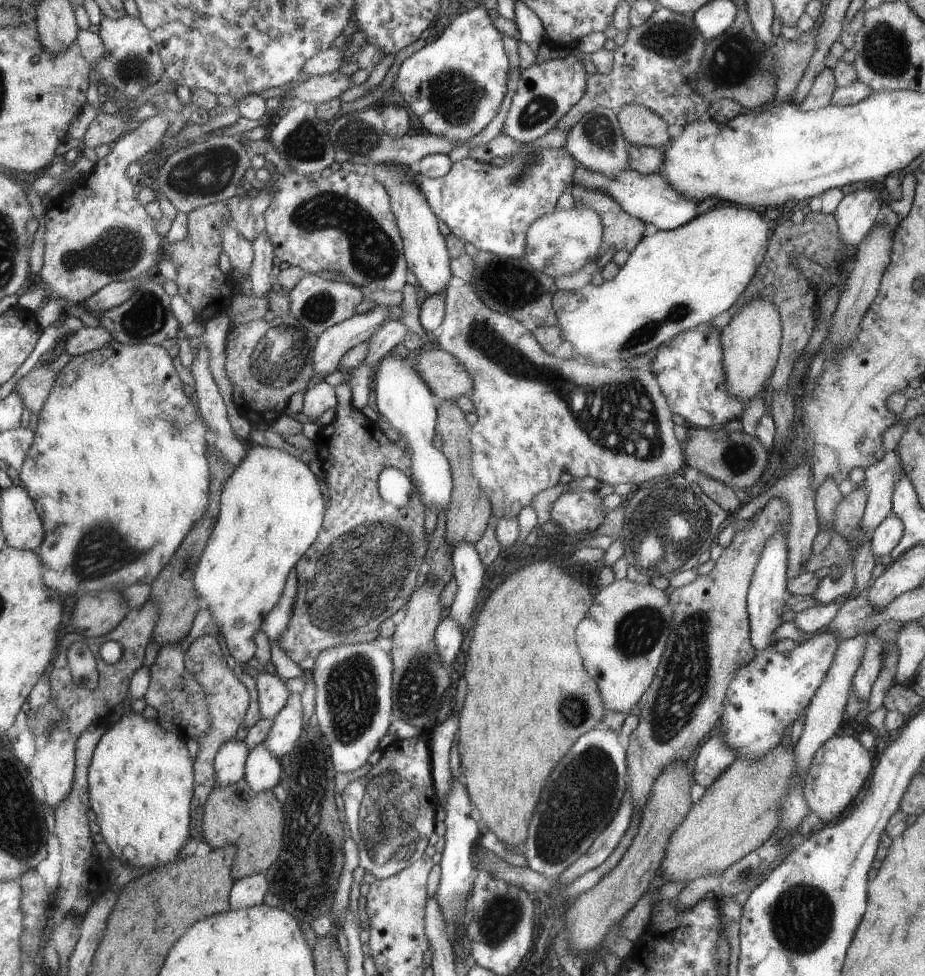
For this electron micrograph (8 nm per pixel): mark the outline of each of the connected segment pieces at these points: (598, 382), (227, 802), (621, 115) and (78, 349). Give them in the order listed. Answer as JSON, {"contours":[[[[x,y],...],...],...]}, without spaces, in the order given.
{"contours":[[[[464,283],[460,287],[447,286],[446,299],[444,300],[444,317],[437,327],[436,335],[437,345],[434,347],[451,353],[472,376],[474,386],[468,396],[472,402],[472,412],[476,414],[477,420],[475,420],[471,428],[471,467],[474,479],[478,482],[481,490],[488,496],[497,518],[517,516],[521,508],[531,504],[532,496],[536,492],[555,487],[558,475],[561,472],[568,472],[575,478],[591,477],[598,480],[599,484],[613,485],[625,482],[645,488],[646,481],[653,480],[655,476],[670,477],[681,474],[684,470],[684,449],[683,445],[673,435],[672,412],[656,380],[656,376],[653,376],[653,373],[649,372],[649,370],[623,368],[621,365],[619,367],[613,367],[609,364],[597,365],[575,358],[558,359],[553,355],[548,355],[537,344],[530,326],[521,324],[521,322],[507,316],[505,313],[498,313],[490,309],[474,293],[469,283]]],[[[243,777],[224,787],[214,785],[203,806],[203,842],[211,849],[237,845],[236,862],[231,868],[234,880],[263,873],[272,866],[280,852],[281,832],[284,832],[281,818],[284,818],[284,812],[281,812],[281,804],[275,800],[271,789],[255,792]]],[[[629,103],[616,112],[624,140],[639,146],[659,148],[667,136],[667,122],[651,109]]],[[[82,327],[70,334],[65,341],[65,352],[71,357],[87,354],[104,347],[114,336],[105,327]]]]}

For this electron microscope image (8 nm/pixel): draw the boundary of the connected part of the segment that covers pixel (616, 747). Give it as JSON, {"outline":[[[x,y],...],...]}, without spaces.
{"outline":[[[609,728],[584,732],[551,770],[528,820],[523,856],[527,867],[557,877],[577,860],[611,822],[626,789],[626,749]]]}

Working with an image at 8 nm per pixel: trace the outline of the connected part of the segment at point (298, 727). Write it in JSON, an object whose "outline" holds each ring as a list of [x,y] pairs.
{"outline":[[[289,693],[283,708],[274,716],[263,743],[278,759],[294,750],[293,744],[303,732],[303,710],[299,693]]]}

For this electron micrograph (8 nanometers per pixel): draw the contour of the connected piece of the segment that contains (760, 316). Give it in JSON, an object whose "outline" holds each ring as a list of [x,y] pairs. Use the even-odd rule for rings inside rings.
{"outline":[[[760,297],[752,299],[733,310],[731,318],[720,331],[720,347],[723,349],[723,369],[725,388],[729,395],[746,403],[763,388],[776,367],[779,352],[779,314],[775,305]]]}

